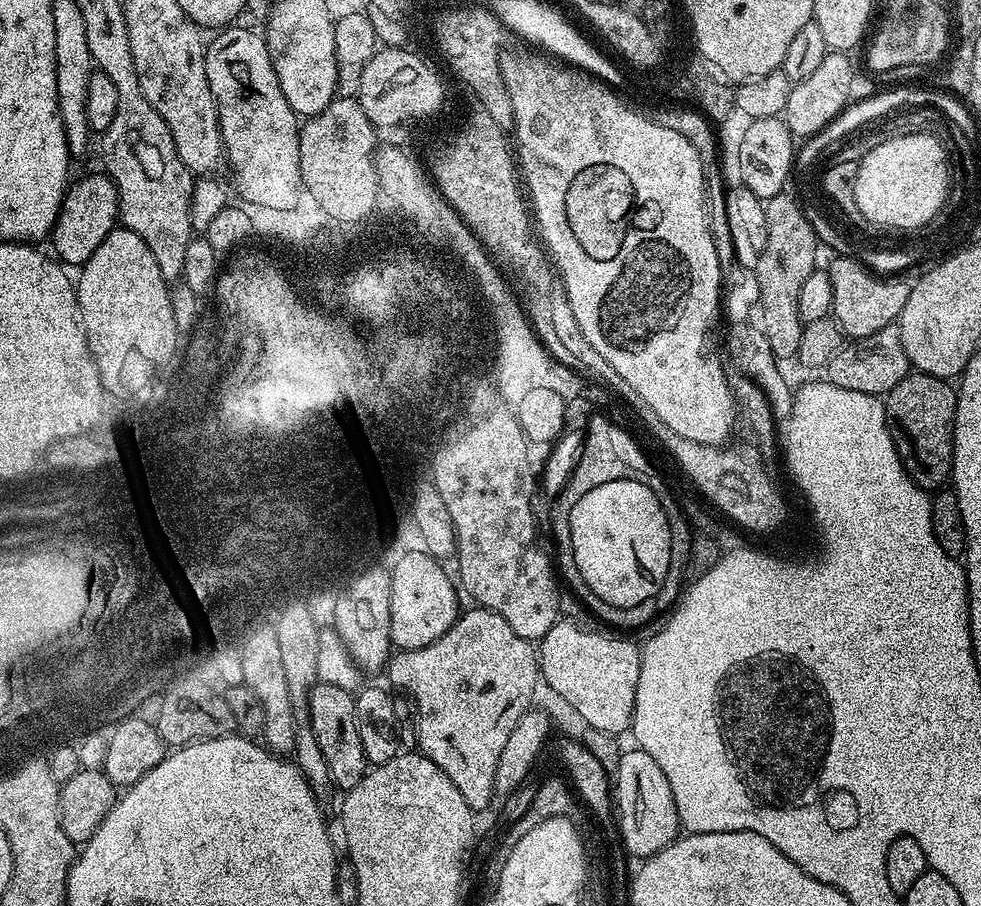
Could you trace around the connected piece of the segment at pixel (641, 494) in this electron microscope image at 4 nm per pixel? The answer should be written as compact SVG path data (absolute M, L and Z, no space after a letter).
M633 480L594 486L570 510L570 538L578 574L602 602L629 608L656 599L670 570L672 535L650 486Z

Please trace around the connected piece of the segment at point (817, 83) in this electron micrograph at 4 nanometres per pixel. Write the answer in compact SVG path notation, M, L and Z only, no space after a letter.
M828 50L814 74L791 85L782 119L793 137L807 138L818 134L853 103L856 96L856 68L852 65L852 58L849 53Z

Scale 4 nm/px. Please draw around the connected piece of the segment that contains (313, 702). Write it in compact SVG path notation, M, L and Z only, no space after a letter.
M317 683L308 696L308 722L314 738L318 738L318 750L322 750L322 758L326 758L328 779L333 785L337 784L340 790L358 786L370 767L362 750L362 738L358 738L355 705L355 695L342 690L342 686Z

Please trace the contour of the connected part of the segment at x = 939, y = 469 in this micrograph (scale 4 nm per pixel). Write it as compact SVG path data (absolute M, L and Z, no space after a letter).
M913 371L883 397L888 432L914 483L925 490L936 490L952 474L952 439L956 417L957 389L949 381L925 372Z

